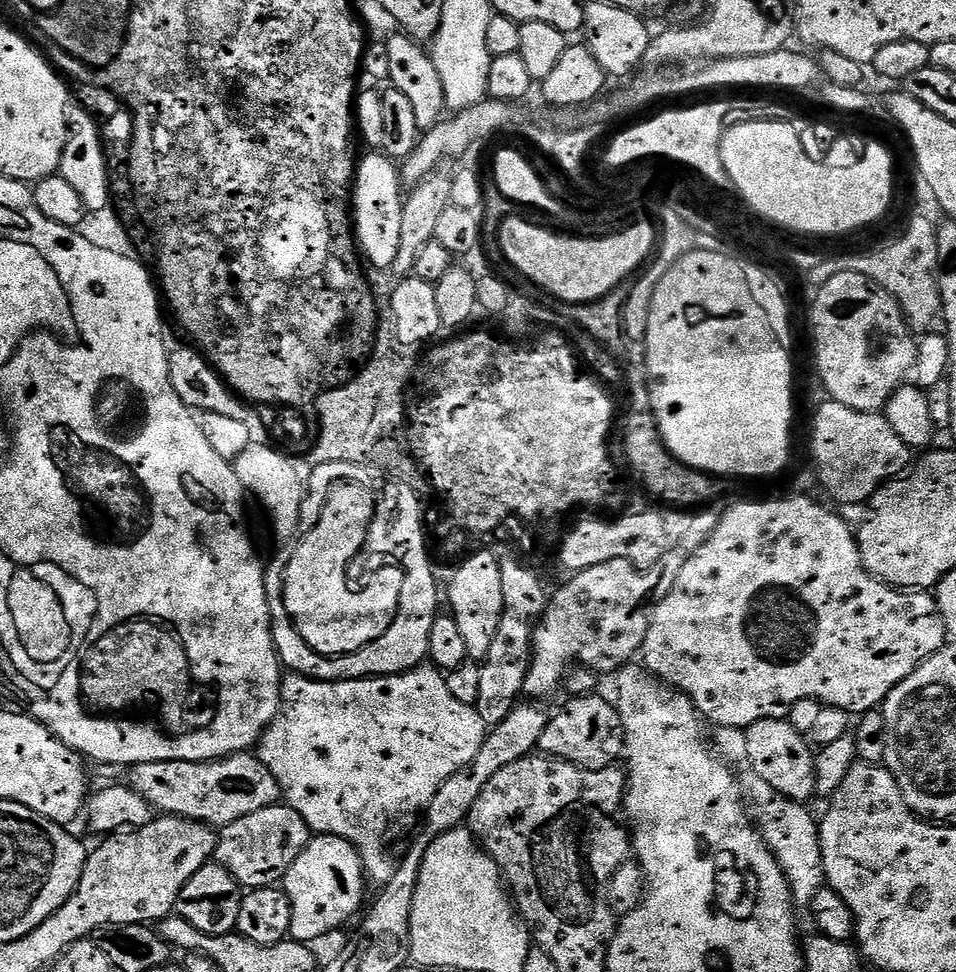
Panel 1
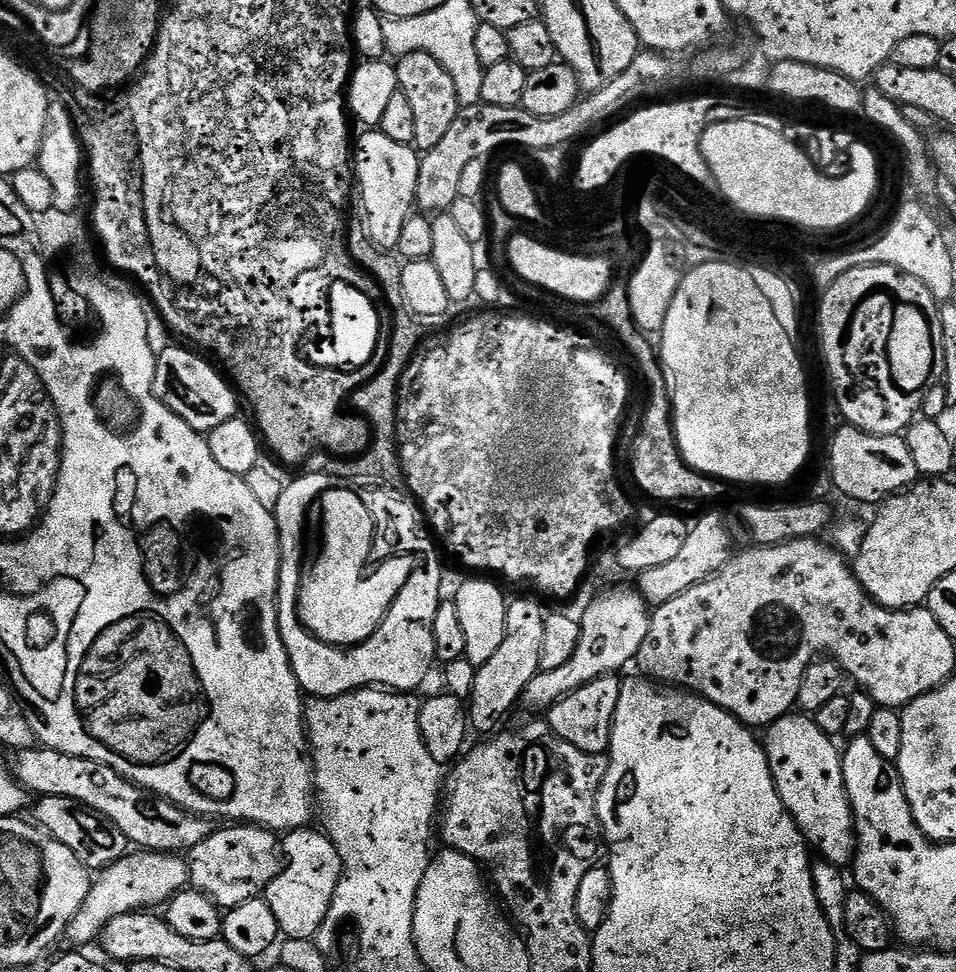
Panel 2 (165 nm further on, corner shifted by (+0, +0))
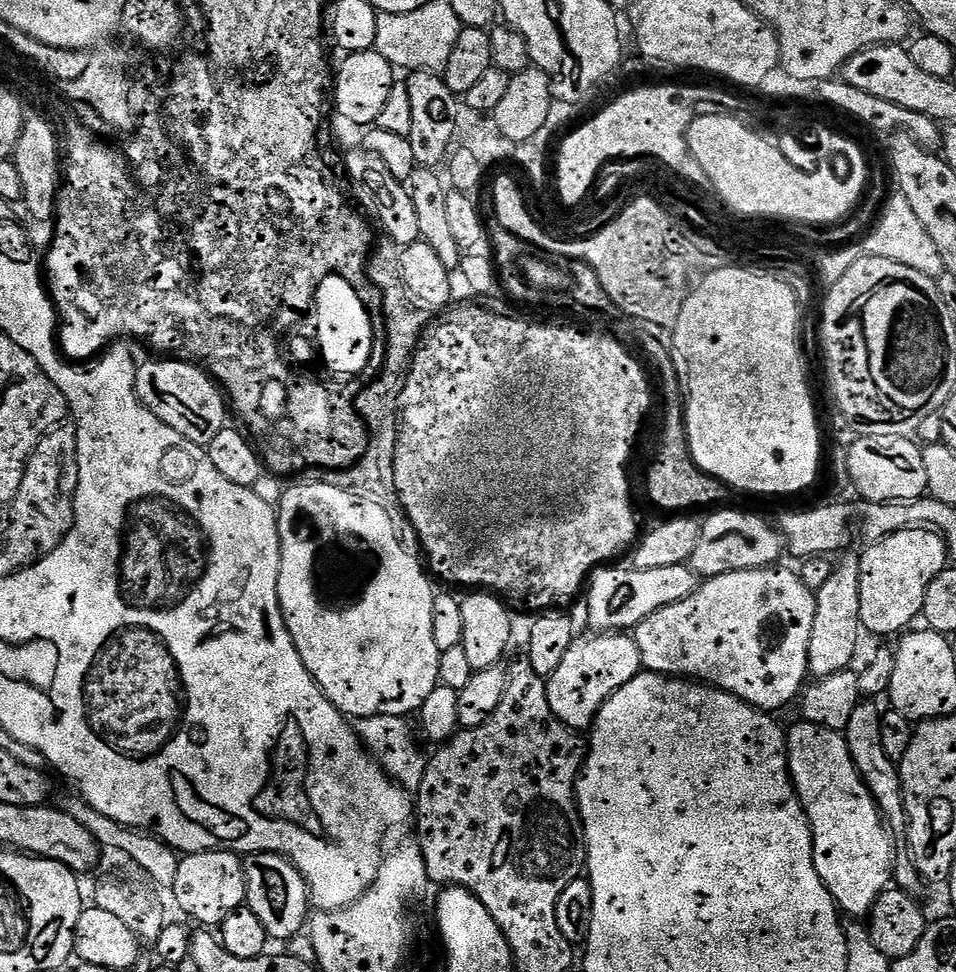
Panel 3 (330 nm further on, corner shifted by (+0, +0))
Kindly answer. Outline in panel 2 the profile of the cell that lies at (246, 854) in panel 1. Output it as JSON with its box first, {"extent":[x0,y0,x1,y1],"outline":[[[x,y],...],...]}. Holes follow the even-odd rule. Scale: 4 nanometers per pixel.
{"extent":[186,823,282,910],"outline":[[[233,823],[220,826],[186,854],[188,879],[197,892],[212,899],[221,910],[263,897],[282,867],[282,844],[277,833],[259,824]]]}

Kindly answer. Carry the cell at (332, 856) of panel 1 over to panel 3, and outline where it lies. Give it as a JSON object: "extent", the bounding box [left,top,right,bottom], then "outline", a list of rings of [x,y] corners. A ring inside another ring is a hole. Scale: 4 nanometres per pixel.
{"extent":[244,852,310,942],"outline":[[[258,852],[244,860],[244,873],[248,887],[246,907],[258,914],[258,922],[266,926],[269,937],[273,941],[287,942],[301,935],[310,916],[310,897],[308,884],[292,861],[276,852]]]}

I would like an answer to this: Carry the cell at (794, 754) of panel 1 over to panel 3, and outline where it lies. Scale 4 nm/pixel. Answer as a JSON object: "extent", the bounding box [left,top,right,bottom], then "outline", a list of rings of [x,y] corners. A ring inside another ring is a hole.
{"extent":[786,723,898,917],"outline":[[[799,723],[792,729],[789,727],[786,732],[788,772],[792,775],[792,784],[800,796],[800,804],[805,814],[808,815],[808,825],[812,828],[814,866],[818,870],[818,878],[822,878],[826,890],[830,890],[830,894],[836,899],[837,908],[845,917],[867,917],[874,902],[878,902],[880,895],[894,880],[894,865],[898,855],[896,856],[896,848],[892,845],[893,833],[882,823],[880,805],[860,777],[860,771],[852,761],[843,735],[817,724]]]}

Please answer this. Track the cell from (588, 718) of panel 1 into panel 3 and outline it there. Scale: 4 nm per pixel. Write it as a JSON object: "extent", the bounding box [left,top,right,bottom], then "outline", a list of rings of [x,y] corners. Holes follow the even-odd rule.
{"extent":[546,632,642,730],"outline":[[[622,632],[587,635],[577,635],[569,652],[564,655],[562,666],[546,677],[550,710],[554,710],[556,717],[573,730],[591,729],[606,701],[642,671],[642,654],[638,654],[635,635]]]}

